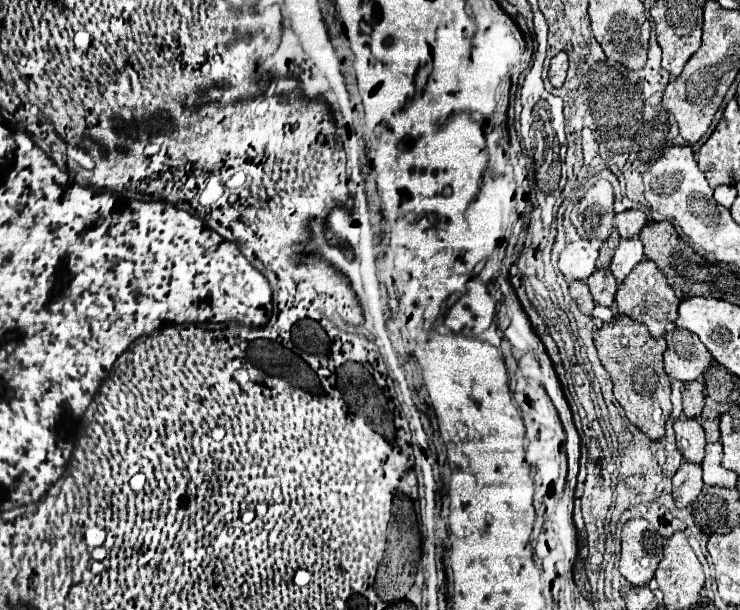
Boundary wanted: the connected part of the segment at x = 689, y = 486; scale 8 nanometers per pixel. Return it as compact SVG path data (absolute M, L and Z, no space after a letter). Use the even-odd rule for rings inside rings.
M682 463L680 469L676 471L676 475L672 477L672 485L674 485L672 497L676 501L676 507L686 507L686 505L694 503L704 487L700 465Z

